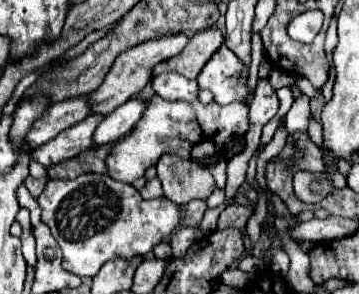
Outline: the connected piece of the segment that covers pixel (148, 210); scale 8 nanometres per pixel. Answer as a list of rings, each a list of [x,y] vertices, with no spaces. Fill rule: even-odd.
[[[98,173],[78,175],[78,179],[50,179],[38,203],[42,207],[42,221],[48,223],[62,249],[62,267],[80,277],[94,277],[116,255],[124,259],[148,255],[176,231],[182,217],[182,209],[170,203],[170,199],[144,201],[132,185]]]

